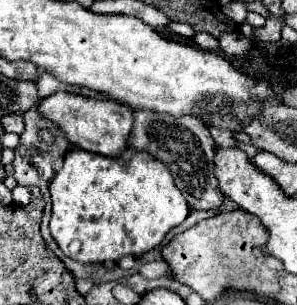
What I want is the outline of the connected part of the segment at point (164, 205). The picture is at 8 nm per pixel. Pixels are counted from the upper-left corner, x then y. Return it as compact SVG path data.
M71 148L49 192L53 200L51 234L65 256L83 264L115 264L127 254L141 256L161 244L165 234L189 214L189 204L175 188L169 168L135 148L123 150L117 158Z

